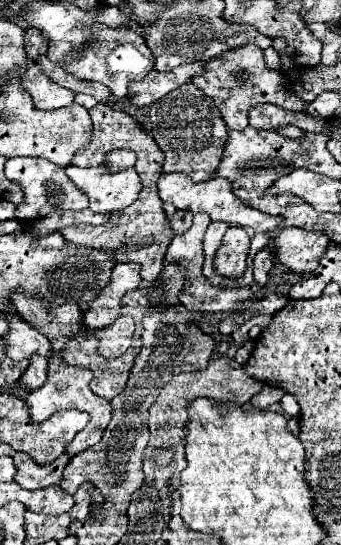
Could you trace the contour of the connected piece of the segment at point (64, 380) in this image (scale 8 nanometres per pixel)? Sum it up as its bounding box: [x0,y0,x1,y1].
[25,357,113,457]

